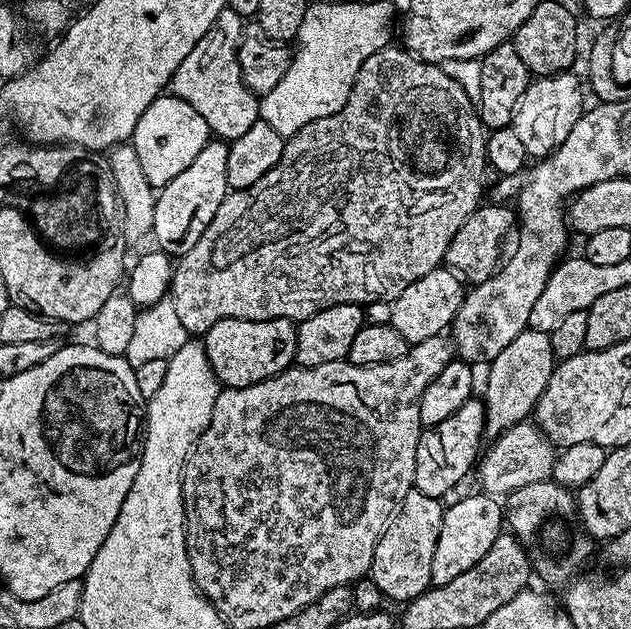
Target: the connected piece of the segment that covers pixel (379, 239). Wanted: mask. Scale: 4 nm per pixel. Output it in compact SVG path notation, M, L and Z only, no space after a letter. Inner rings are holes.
M388 44L383 50L373 52L357 72L349 100L333 116L325 116L305 124L292 138L286 139L281 152L281 160L257 184L244 190L231 190L221 200L217 216L209 220L209 228L201 232L201 240L193 244L188 254L182 255L174 263L169 297L181 324L185 324L188 335L202 336L217 320L244 318L254 322L268 322L274 318L302 320L321 312L330 306L340 306L346 302L366 304L372 300L393 300L413 280L421 280L429 272L440 269L446 259L447 249L453 236L465 224L465 220L481 204L483 194L483 170L487 164L487 136L476 103L471 102L461 84L447 76L439 64L417 58L410 50L399 44Z

